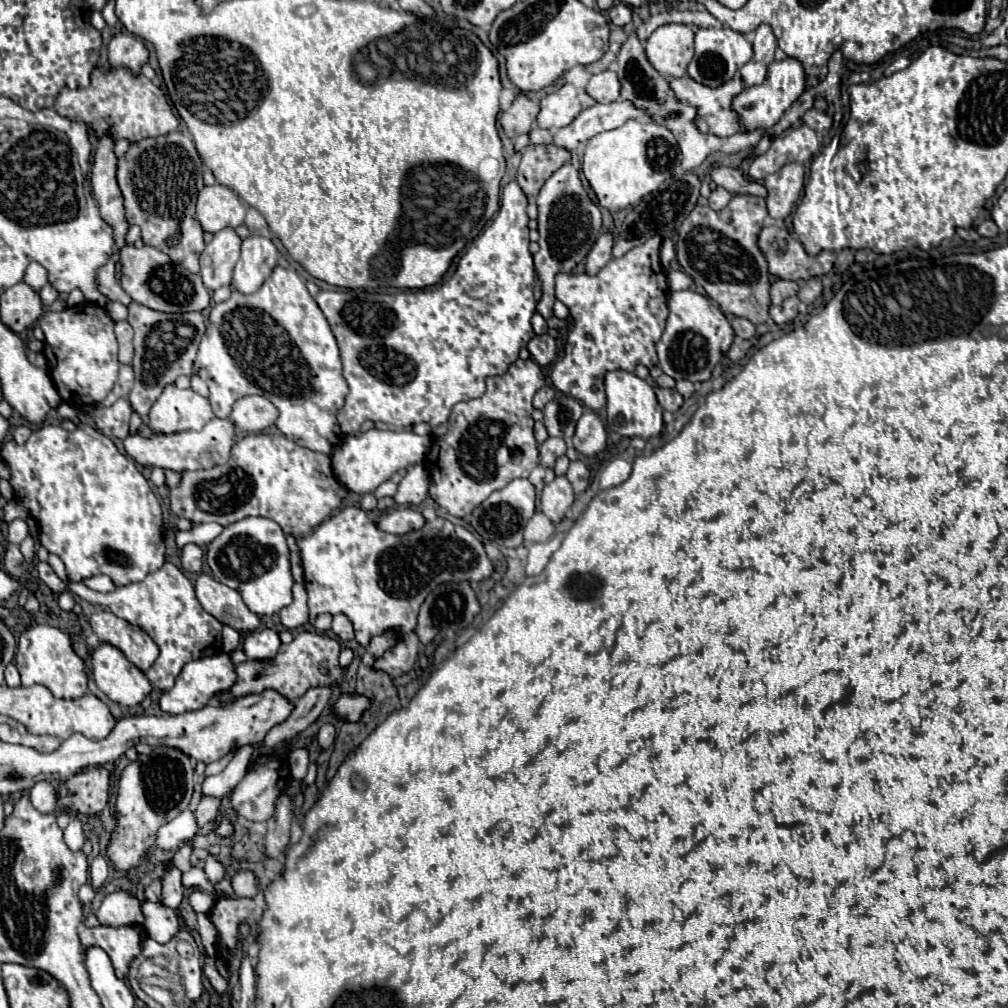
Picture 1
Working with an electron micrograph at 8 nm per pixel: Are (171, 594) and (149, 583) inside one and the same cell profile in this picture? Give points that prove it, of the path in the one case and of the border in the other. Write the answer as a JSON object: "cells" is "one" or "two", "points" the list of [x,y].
{"cells":"one","points":[[166,596]]}

